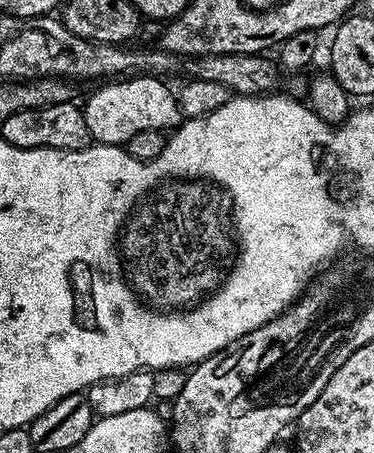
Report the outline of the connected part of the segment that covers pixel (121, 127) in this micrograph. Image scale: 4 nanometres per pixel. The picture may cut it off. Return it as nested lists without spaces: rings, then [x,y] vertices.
[[[133,74],[128,78],[117,78],[112,82],[105,82],[100,85],[98,92],[89,96],[89,101],[83,104],[85,121],[89,135],[98,144],[115,144],[118,146],[128,145],[129,139],[139,130],[173,130],[182,123],[181,106],[178,97],[168,88],[164,79],[144,74]]]

